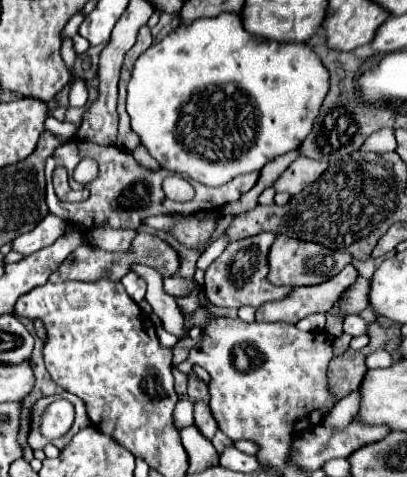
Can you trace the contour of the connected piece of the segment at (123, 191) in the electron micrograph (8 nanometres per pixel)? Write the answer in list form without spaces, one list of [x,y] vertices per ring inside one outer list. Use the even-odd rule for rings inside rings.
[[[70,139],[68,143],[60,145],[50,157],[46,160],[46,204],[52,215],[62,217],[66,223],[78,223],[82,225],[86,231],[94,229],[94,227],[112,227],[112,229],[138,229],[142,225],[142,219],[152,217],[152,215],[190,215],[196,211],[214,211],[220,209],[224,203],[228,201],[238,201],[248,189],[254,187],[254,183],[258,181],[258,173],[248,173],[248,175],[240,175],[232,181],[228,181],[222,187],[206,187],[198,181],[192,181],[192,187],[196,191],[194,199],[186,201],[186,203],[176,203],[170,201],[164,191],[162,191],[162,181],[172,175],[166,169],[160,171],[148,171],[144,167],[140,167],[132,155],[124,153],[118,147],[100,147],[100,145],[92,145],[92,143],[84,143],[78,139]],[[82,157],[92,157],[98,161],[100,165],[100,175],[96,181],[92,181],[88,187],[90,197],[86,201],[80,203],[66,203],[60,201],[52,189],[52,181],[50,175],[54,171],[56,165],[64,165],[68,169],[68,177],[70,177],[70,185],[74,189],[80,189],[80,185],[72,179],[72,173],[76,169],[76,165],[80,163]]]

